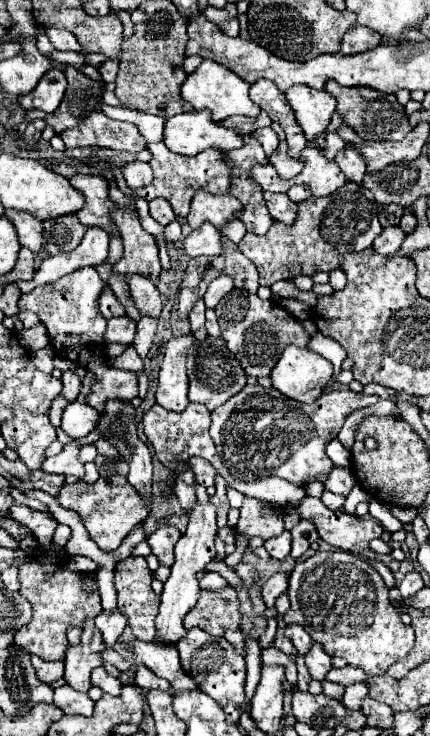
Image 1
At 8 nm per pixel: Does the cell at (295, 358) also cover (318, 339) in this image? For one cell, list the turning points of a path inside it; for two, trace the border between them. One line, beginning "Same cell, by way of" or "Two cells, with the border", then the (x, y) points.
Two cells, with the border (307, 348), (311, 349), (312, 351), (315, 351), (316, 353), (319, 353), (320, 355), (323, 355), (325, 359), (328, 359), (332, 363), (333, 379)

